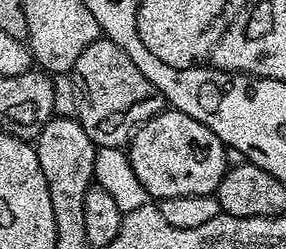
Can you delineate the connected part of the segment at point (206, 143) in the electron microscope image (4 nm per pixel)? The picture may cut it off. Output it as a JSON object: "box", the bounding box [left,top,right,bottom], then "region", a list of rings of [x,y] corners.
{"box":[129,107,229,199],"region":[[[170,107],[164,108],[163,112],[149,119],[135,132],[129,142],[129,156],[141,187],[151,199],[176,197],[177,195],[214,194],[219,188],[223,174],[229,168],[225,163],[225,146],[221,138],[213,135],[213,131],[205,127],[205,123],[197,123],[197,119],[185,115],[180,109]]]}

